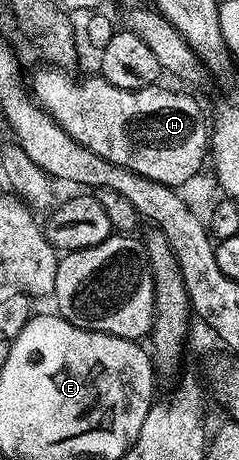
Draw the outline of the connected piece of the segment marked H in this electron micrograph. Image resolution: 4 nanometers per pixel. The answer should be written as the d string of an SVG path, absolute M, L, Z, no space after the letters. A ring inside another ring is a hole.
M54 65L40 66L40 71L35 76L30 76L29 91L36 103L39 104L43 110L47 111L53 117L53 121L57 121L57 125L61 125L61 129L65 129L65 133L69 137L89 149L93 153L100 155L102 159L107 159L110 163L121 165L125 169L129 169L133 173L137 173L141 177L149 177L153 181L163 183L166 187L178 188L179 185L188 181L194 175L200 174L204 170L205 160L209 155L209 127L205 122L203 124L203 111L199 108L199 103L191 95L182 95L179 91L170 91L164 85L156 85L153 87L143 87L139 91L130 91L129 89L117 89L117 85L109 85L109 81L105 81L102 77L94 77L95 79L79 79L75 80L71 73L60 69Z

